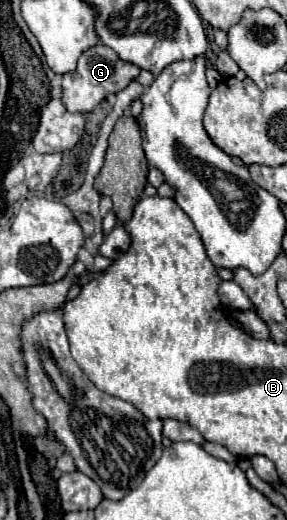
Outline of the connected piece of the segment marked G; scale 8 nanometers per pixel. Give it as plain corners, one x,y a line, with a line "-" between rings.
98,43
96,47
84,51
78,59
78,69
74,73
68,73
62,77
62,95
64,95
64,107
68,111
86,113
92,111
106,95
122,91
130,81
138,77
140,69
136,65
120,61
120,57
106,45

